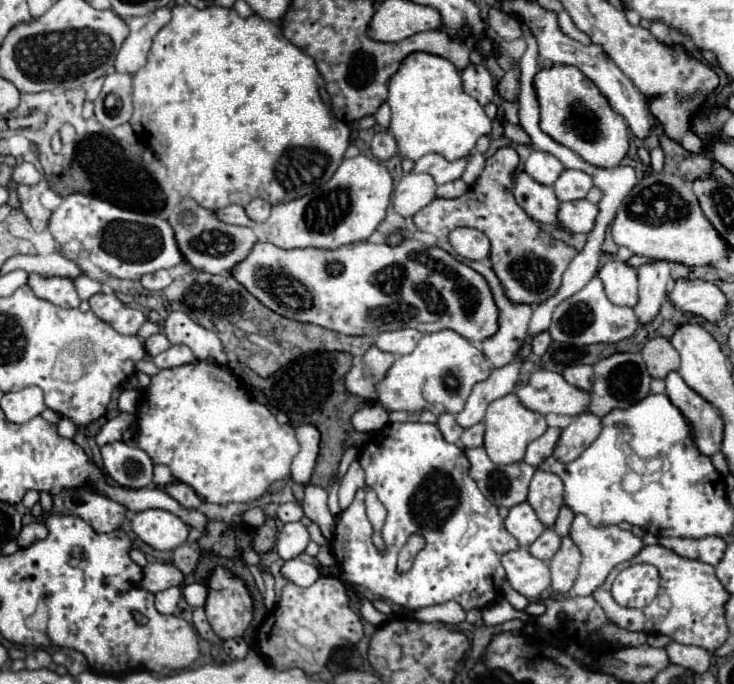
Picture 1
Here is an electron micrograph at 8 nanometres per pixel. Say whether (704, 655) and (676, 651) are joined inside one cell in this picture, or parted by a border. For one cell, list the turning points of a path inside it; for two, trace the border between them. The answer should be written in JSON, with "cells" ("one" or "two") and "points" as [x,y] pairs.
{"cells":"one","points":[[680,659]]}

